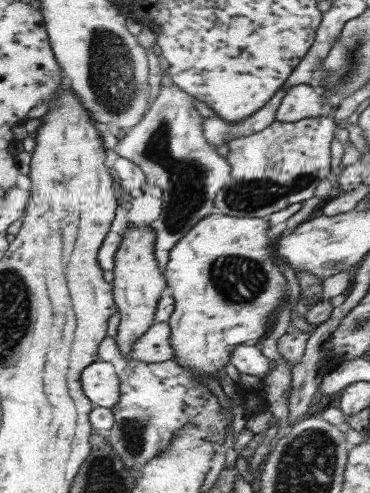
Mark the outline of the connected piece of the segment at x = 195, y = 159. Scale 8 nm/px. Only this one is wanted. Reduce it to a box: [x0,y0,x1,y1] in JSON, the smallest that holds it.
[98,84,232,272]

